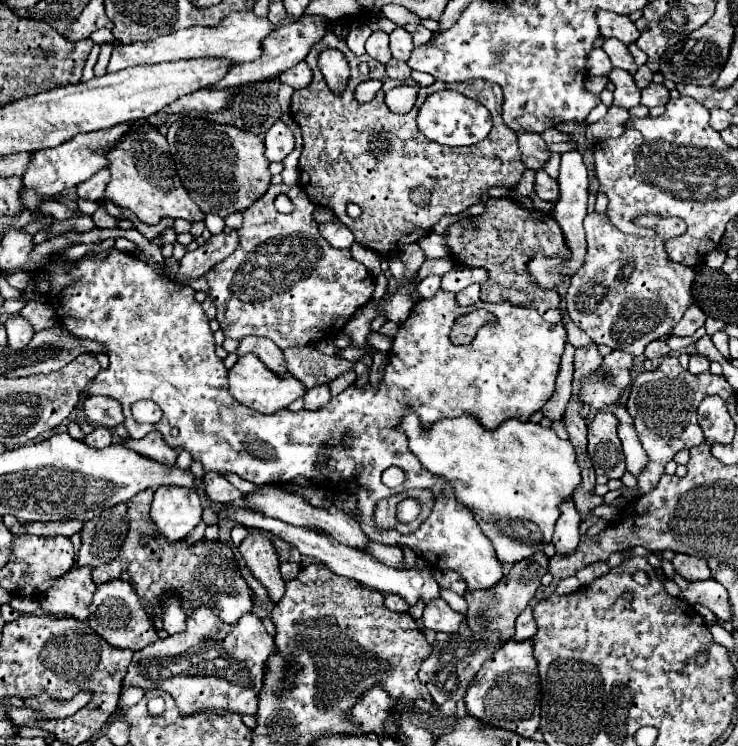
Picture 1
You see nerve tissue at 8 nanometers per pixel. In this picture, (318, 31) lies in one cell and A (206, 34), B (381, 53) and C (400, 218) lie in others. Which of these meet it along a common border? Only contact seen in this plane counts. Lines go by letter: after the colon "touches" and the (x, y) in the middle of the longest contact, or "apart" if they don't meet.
A: touches (261, 50)
B: apart
C: touches (316, 43)

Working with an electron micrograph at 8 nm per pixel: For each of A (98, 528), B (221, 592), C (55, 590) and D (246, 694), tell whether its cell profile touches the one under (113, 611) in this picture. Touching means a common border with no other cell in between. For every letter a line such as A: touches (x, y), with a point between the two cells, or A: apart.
A: apart
B: touches (108, 580)
C: touches (90, 602)
D: touches (147, 645)

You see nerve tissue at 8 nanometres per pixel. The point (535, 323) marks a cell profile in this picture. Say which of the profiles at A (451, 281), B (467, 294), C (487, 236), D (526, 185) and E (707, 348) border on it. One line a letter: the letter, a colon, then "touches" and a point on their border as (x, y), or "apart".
A: touches (447, 290)
B: touches (462, 304)
C: touches (523, 305)
D: apart
E: apart

